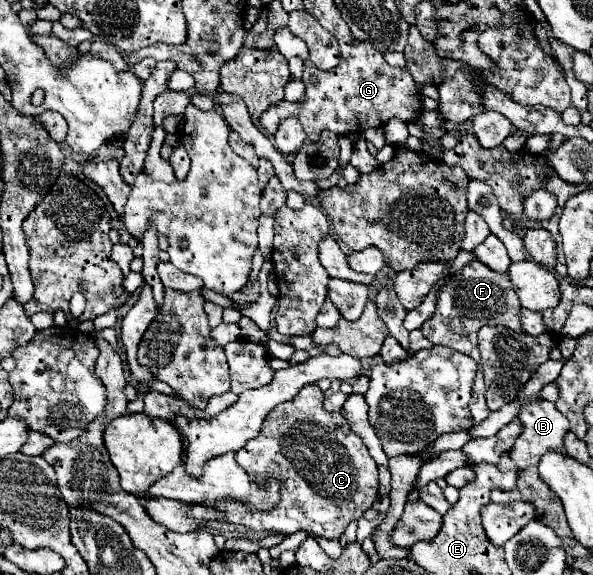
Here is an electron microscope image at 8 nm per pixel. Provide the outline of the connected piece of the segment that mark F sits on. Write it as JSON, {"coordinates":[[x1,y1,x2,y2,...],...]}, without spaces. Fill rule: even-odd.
{"coordinates":[[473,260,461,270,461,274,453,276,441,288,441,292,437,294,437,312,435,312,435,316,421,326,423,336,427,340,431,340,433,344,449,346,449,348,477,360,479,368,477,368,477,376,475,376,475,382,473,382,473,398,471,398,471,404,469,404,475,424,483,422,489,416,489,408,485,404,485,384,483,384,481,356,479,356,479,348,475,346,477,332,483,326,505,326,505,328,511,328,513,332,521,334,523,330,521,330,519,312,521,312,521,304,519,304,519,298,517,298,517,294,513,290,513,284,511,284,509,276,493,272,491,268,481,264,479,260]]}

